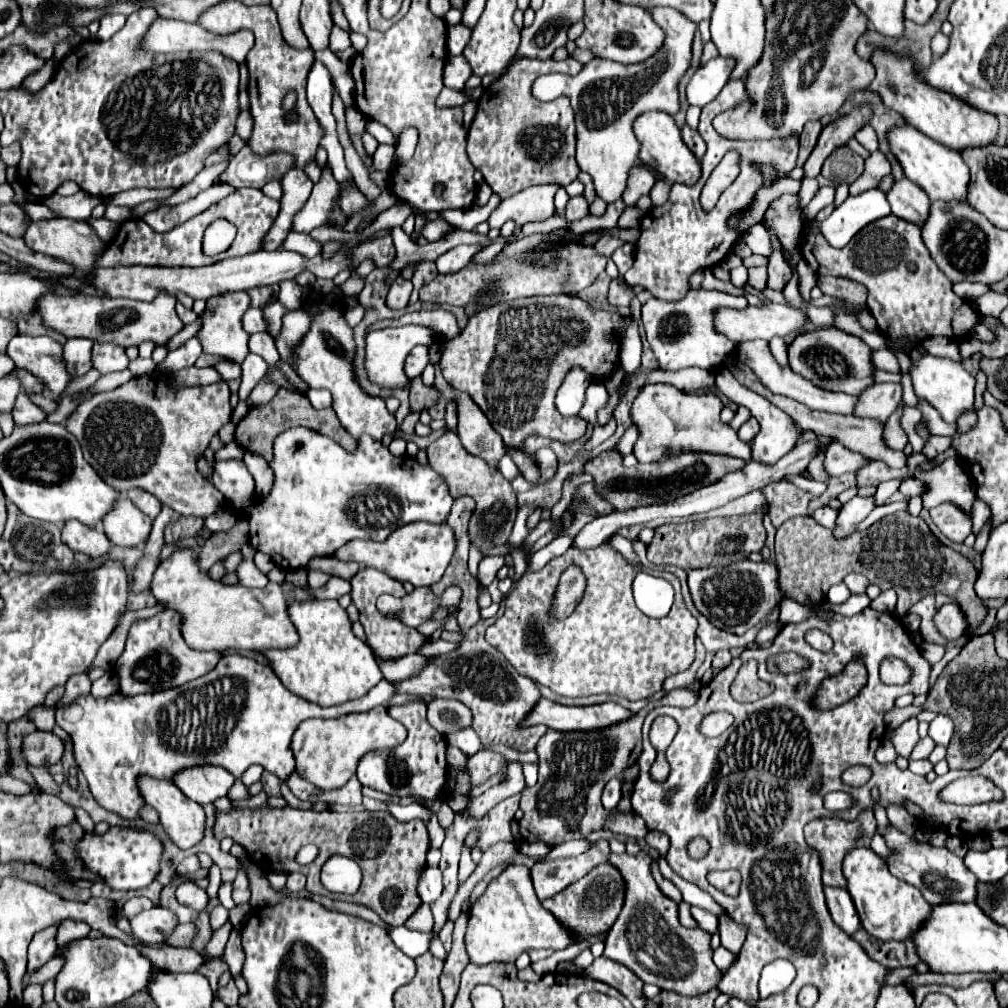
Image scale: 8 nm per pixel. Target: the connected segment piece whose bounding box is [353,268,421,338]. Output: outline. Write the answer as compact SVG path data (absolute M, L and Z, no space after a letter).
M383 268L373 270L367 278L365 278L365 288L361 292L361 306L365 308L365 316L363 320L353 328L357 330L357 338L363 338L361 334L365 332L365 328L369 324L373 324L375 320L384 320L389 318L399 318L407 312L419 311L421 302L409 303L404 309L391 310L385 300L387 300L387 292L391 288L391 282L399 276L397 270L391 272L383 272Z

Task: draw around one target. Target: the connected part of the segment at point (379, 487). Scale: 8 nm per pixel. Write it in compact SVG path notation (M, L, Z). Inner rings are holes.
M297 426L297 428L289 428L285 430L283 434L279 434L275 438L275 458L271 462L271 468L275 472L275 484L271 488L271 494L267 498L261 498L251 510L245 510L243 516L245 520L249 522L249 544L259 550L259 552L265 552L269 554L275 564L283 570L297 570L297 568L303 568L309 558L313 556L331 556L337 548L341 548L343 544L347 544L349 540L355 540L355 538L363 538L363 540L375 540L375 542L381 542L381 540L387 540L391 536L391 532L397 530L397 526L405 526L405 524L411 524L411 522L417 522L417 520L423 520L423 522L435 522L435 524L443 524L451 512L451 504L453 504L453 498L449 496L447 492L447 486L445 482L441 480L441 476L437 472L431 470L431 466L421 466L415 458L409 458L409 456L391 456L391 452L377 440L373 440L371 436L363 436L359 440L359 448L355 452L347 452L345 448L341 448L337 442L333 442L329 436L323 436L315 430L309 430L309 428L303 428L303 426ZM355 502L357 502L357 508L367 508L367 522L363 522L359 526L357 522L357 510L355 510Z

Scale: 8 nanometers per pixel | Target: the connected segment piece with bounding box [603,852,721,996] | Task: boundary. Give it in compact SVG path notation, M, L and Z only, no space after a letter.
M625 852L625 854L611 854L609 862L613 866L617 866L619 872L623 874L625 884L627 884L627 896L625 896L625 904L623 904L623 910L621 910L617 922L611 926L611 930L607 934L603 956L625 964L645 984L655 984L661 990L673 990L681 996L699 996L699 994L705 994L705 992L717 988L717 980L721 980L721 972L713 964L711 934L705 930L699 930L699 928L685 928L679 922L677 904L659 890L659 886L655 884L653 876L651 876L651 870L649 870L651 858L645 852L639 852L637 856L629 856Z

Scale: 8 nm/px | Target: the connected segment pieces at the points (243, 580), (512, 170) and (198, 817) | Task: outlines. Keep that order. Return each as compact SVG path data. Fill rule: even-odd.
M241 550L243 560L237 566L237 576L239 576L239 584L247 586L247 588L265 588L267 586L267 576L263 572L257 570L257 566L253 564L253 554L255 550Z
M521 58L511 62L505 74L501 74L495 82L491 82L489 88L485 88L481 100L477 102L475 118L469 126L469 144L467 154L475 168L481 170L485 182L497 192L501 198L509 198L529 186L535 184L547 184L557 182L561 186L567 186L573 182L579 174L579 166L575 162L575 124L573 124L573 110L569 106L569 98L561 96L553 102L539 102L531 96L531 84L541 74L551 72L563 72L563 74L577 74L583 68L583 64L567 58L563 62L555 60L529 60Z
M141 776L139 788L141 788L141 796L145 798L145 802L159 812L161 826L177 848L187 850L187 848L197 846L203 840L203 834L205 834L205 812L203 812L203 808L197 802L189 800L185 794L181 794L173 782Z

